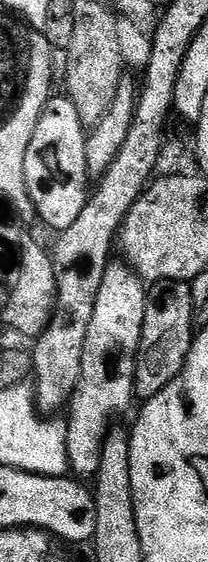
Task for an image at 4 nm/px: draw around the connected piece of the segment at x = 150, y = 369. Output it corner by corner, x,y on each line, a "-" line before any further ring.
172,282
148,302
146,322
142,322
140,349
136,355
136,394
141,401
154,398
184,368
192,349
192,289
187,283

